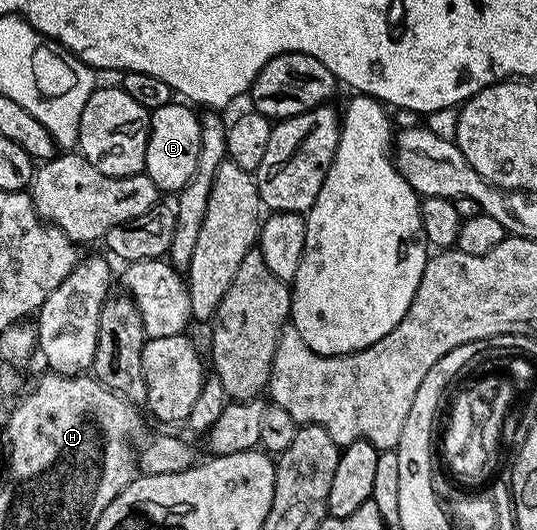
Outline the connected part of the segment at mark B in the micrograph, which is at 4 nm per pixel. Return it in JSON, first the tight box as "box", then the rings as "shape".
{"box":[145,103,201,194],"shape":[[[170,103],[149,114],[149,138],[145,156],[145,173],[162,193],[176,194],[195,175],[199,163],[201,118],[188,104]]]}

